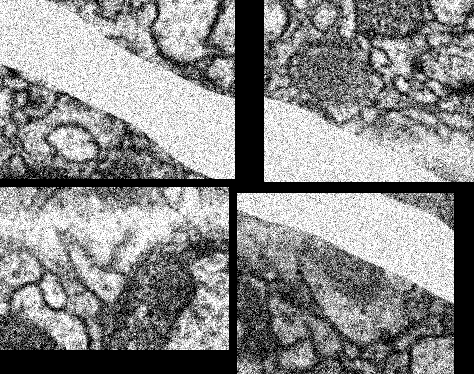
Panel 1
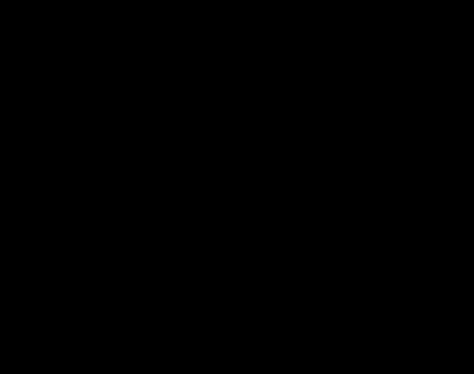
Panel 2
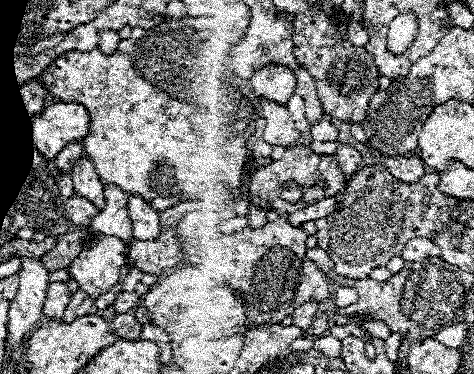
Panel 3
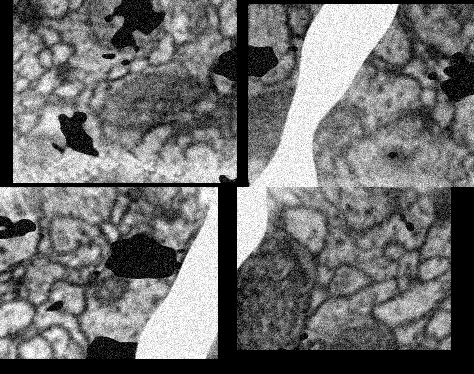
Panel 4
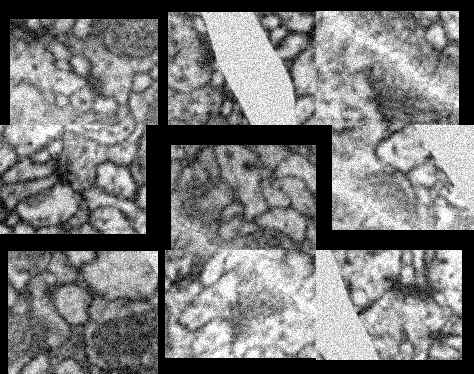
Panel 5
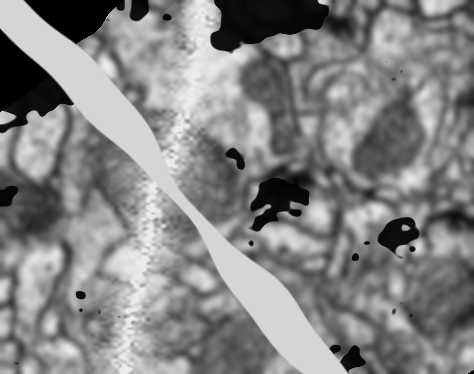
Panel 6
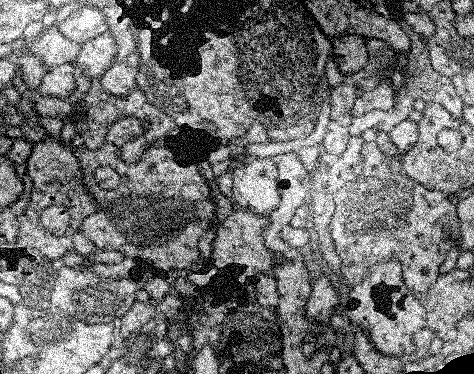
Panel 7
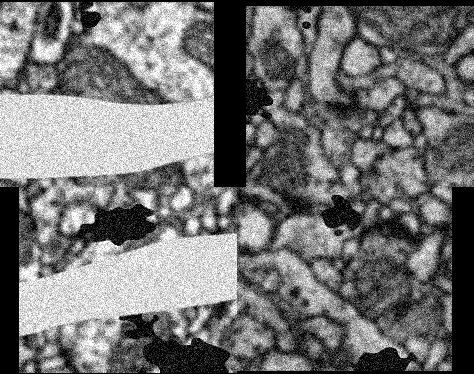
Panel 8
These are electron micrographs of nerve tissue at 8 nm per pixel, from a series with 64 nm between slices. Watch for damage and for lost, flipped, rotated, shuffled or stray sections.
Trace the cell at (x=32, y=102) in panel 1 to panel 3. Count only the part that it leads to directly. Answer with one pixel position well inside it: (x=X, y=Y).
(x=459, y=14)

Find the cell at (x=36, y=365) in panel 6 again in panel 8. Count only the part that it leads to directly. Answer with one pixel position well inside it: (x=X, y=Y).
(x=266, y=133)

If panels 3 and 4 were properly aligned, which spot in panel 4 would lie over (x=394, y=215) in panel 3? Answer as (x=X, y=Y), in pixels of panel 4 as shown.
(x=184, y=77)

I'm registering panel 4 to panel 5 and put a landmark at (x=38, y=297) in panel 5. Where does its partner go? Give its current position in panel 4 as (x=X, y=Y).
(x=190, y=63)

